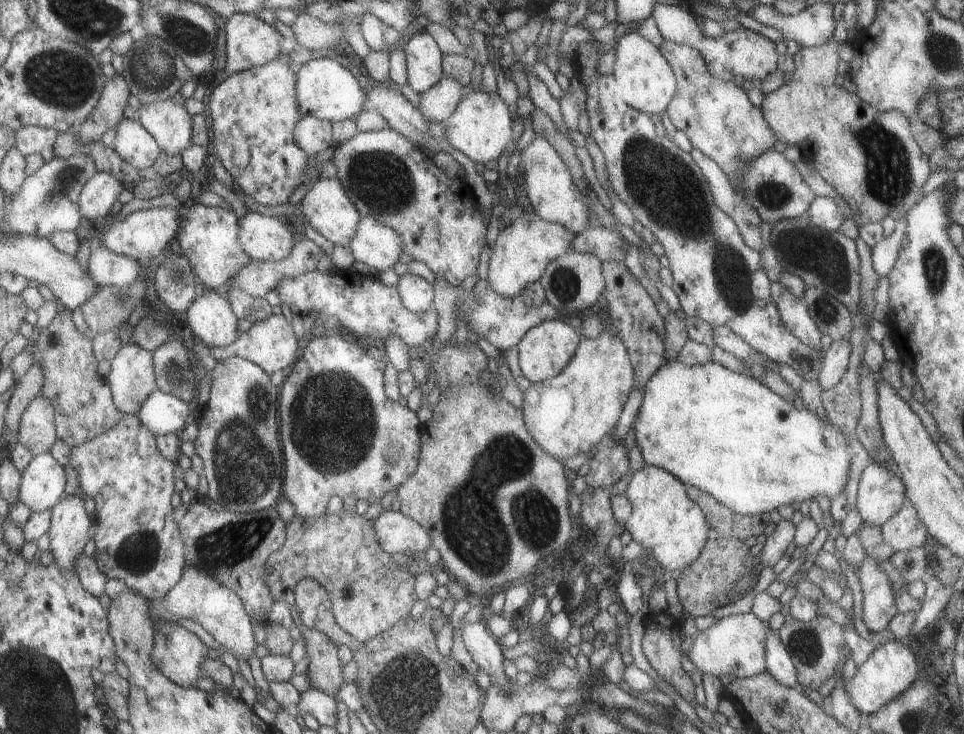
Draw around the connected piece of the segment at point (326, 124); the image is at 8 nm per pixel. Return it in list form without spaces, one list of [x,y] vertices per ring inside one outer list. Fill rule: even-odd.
[[[315,115],[304,116],[295,130],[297,144],[309,154],[315,156],[333,145],[333,121]]]

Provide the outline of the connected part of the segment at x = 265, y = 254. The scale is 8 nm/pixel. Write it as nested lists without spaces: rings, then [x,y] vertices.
[[[248,211],[240,220],[240,243],[253,261],[280,261],[296,248],[288,220]]]

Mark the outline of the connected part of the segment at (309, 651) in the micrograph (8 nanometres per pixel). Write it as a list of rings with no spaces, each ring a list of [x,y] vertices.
[[[294,610],[292,615],[305,642],[306,655],[311,660],[307,670],[311,689],[319,689],[331,695],[337,694],[347,683],[343,676],[343,662],[339,658],[339,646],[328,634],[307,628],[302,623],[299,611]]]

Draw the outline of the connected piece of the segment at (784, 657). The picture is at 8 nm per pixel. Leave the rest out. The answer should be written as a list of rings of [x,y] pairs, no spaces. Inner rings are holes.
[[[769,631],[769,636],[765,638],[764,652],[765,671],[771,675],[771,678],[781,684],[781,686],[786,686],[787,688],[796,687],[797,679],[795,667],[791,662],[791,658],[789,658],[789,654],[787,654],[785,648],[783,648],[778,634],[773,634],[773,632]]]

